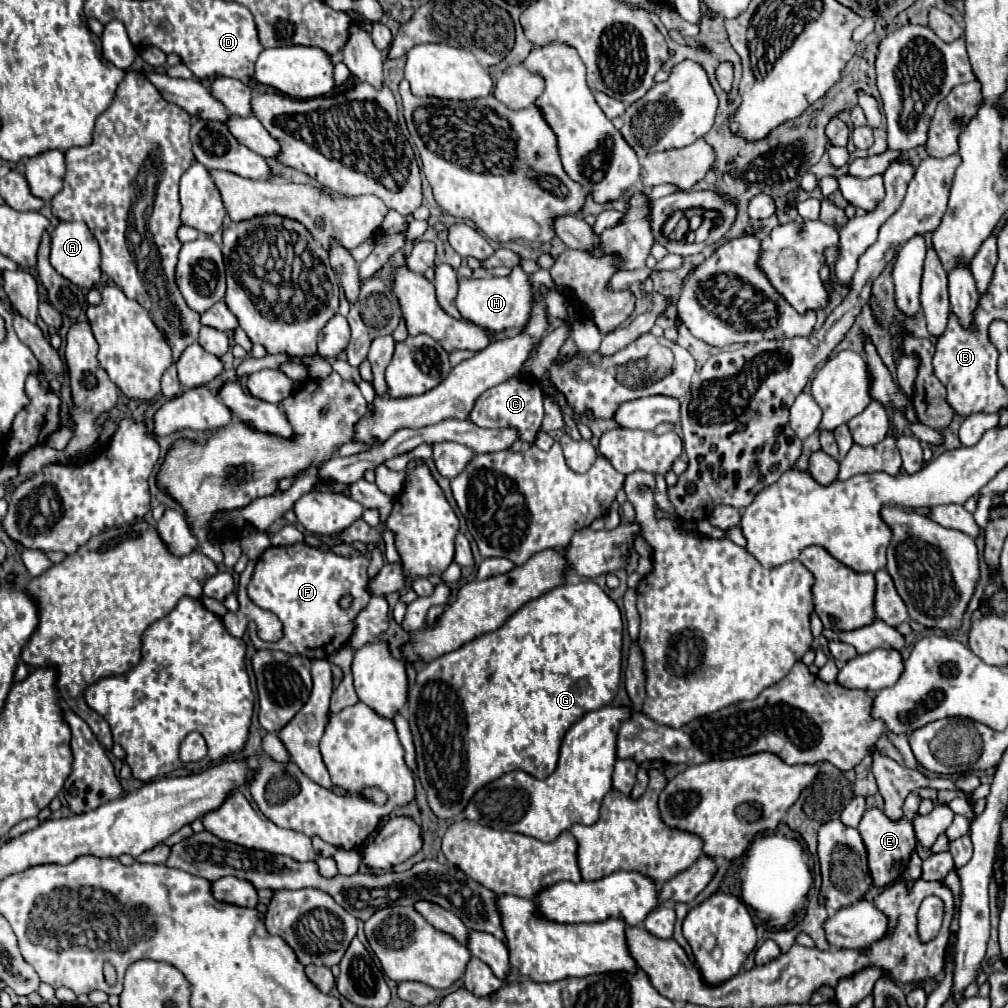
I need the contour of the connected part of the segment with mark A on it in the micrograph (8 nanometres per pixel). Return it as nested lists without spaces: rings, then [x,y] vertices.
[[[61,221],[53,233],[51,233],[51,265],[55,267],[57,273],[61,273],[65,279],[79,287],[91,289],[99,277],[99,245],[97,239],[91,235],[89,227],[83,221]]]

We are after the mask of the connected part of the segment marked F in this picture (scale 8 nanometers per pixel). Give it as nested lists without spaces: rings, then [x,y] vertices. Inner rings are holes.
[[[295,543],[285,547],[269,547],[257,561],[253,577],[247,585],[249,599],[271,613],[275,613],[283,623],[285,637],[277,643],[265,643],[257,637],[257,625],[249,623],[249,637],[255,649],[277,649],[285,653],[299,653],[309,659],[329,657],[341,645],[349,641],[353,631],[353,619],[369,603],[365,591],[367,583],[367,557],[351,555],[343,557],[333,551],[323,551],[307,543]],[[349,595],[351,605],[341,607],[339,601]]]

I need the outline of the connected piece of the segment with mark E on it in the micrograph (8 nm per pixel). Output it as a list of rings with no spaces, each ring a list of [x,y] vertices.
[[[871,807],[863,813],[863,819],[861,819],[857,829],[859,829],[861,837],[865,839],[865,847],[869,851],[869,869],[873,875],[873,887],[891,885],[897,879],[897,875],[905,869],[905,863],[907,863],[911,851],[915,849],[913,823],[907,817],[893,821],[885,815],[883,809]]]

